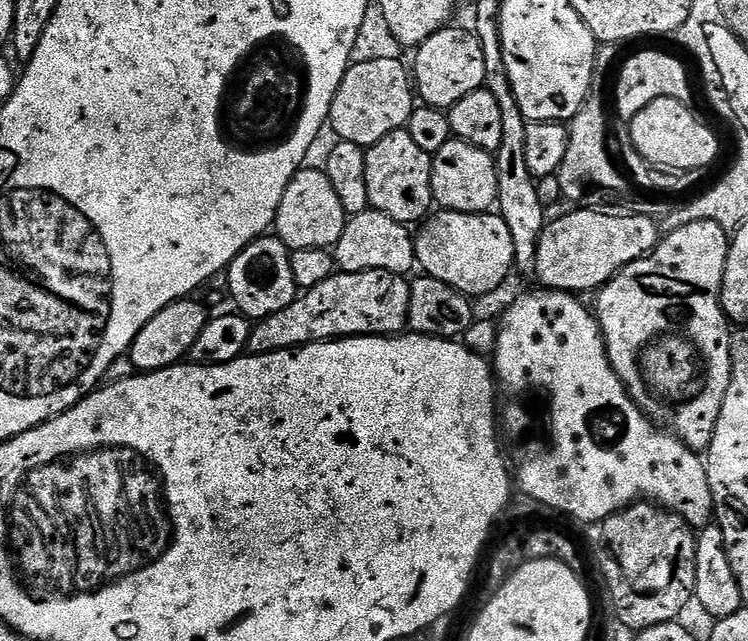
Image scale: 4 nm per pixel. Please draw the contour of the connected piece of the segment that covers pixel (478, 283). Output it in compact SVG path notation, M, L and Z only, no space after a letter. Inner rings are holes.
M440 210L425 219L420 230L414 239L416 262L423 275L438 278L438 282L446 282L446 286L454 286L454 290L466 297L490 295L495 288L502 287L504 279L514 272L514 241L508 225L499 214Z

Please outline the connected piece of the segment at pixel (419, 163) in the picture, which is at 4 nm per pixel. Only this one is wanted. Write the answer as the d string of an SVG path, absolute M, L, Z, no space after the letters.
M407 130L386 134L386 138L367 149L367 154L366 194L369 205L375 211L385 212L399 224L419 225L434 208L432 156L415 144Z

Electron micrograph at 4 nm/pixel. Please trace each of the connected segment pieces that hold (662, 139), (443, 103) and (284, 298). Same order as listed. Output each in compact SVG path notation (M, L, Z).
M658 98L646 106L630 122L632 144L641 161L657 168L682 172L699 173L699 168L708 168L720 152L720 140L692 113L689 105L674 98Z
M456 27L438 30L438 34L426 38L426 42L415 49L414 88L427 107L447 110L454 106L454 102L462 102L466 94L485 87L486 61L482 42L474 31Z
M265 234L258 240L251 240L228 265L227 295L249 321L264 320L270 314L278 314L278 310L286 310L286 306L295 302L298 289L294 282L294 270L290 270L291 257L292 252L280 241L279 236Z

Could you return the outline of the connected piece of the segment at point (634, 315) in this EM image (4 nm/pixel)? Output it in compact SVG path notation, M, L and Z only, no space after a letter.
M690 222L678 230L667 233L648 255L640 260L635 260L633 264L626 265L594 296L594 299L596 299L594 315L600 323L608 357L612 363L612 368L618 374L618 378L626 386L632 401L642 409L645 416L676 435L683 444L688 445L693 450L707 449L708 443L711 442L718 422L718 414L722 410L722 402L726 398L726 390L730 386L730 378L732 377L732 332L730 331L730 321L724 314L724 307L720 305L720 291L722 290L722 278L724 277L729 243L729 233L718 222Z

